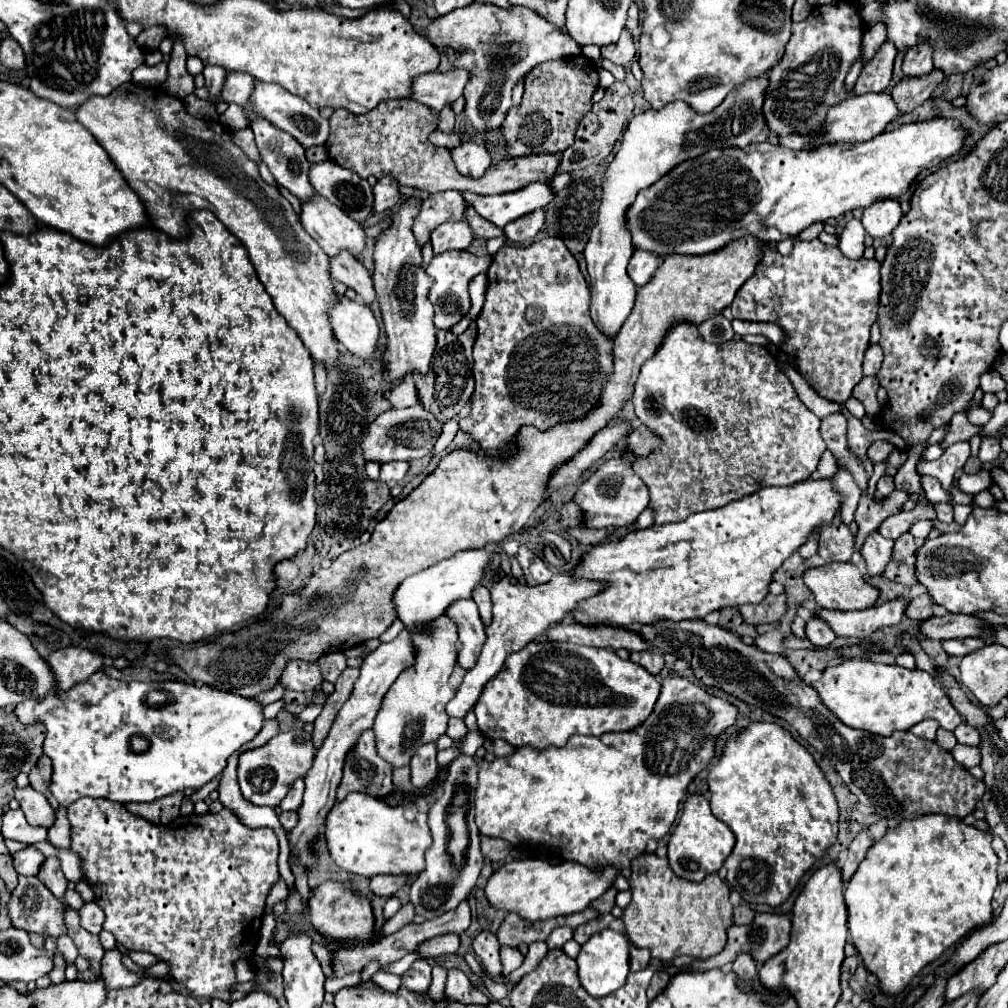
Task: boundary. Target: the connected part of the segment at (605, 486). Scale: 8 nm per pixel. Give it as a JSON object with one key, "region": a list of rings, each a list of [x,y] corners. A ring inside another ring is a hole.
{"region":[[[606,460],[598,466],[598,470],[590,472],[588,478],[578,486],[576,494],[572,496],[572,502],[578,504],[582,510],[584,524],[582,528],[620,528],[630,526],[636,522],[638,514],[648,506],[648,488],[644,488],[644,482],[632,472],[632,466],[622,460]]]}

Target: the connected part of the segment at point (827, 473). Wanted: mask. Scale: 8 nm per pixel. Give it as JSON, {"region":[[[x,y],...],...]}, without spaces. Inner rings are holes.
{"region":[[[826,450],[826,452],[822,454],[822,460],[820,460],[820,464],[818,464],[818,470],[814,472],[812,478],[832,478],[836,470],[838,470],[838,468],[836,468],[836,460],[834,460],[834,456]]]}

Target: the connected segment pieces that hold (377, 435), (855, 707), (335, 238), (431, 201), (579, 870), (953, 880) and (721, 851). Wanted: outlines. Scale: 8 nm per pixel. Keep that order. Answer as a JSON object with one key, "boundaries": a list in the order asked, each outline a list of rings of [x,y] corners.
{"boundaries":[[[[416,402],[410,408],[390,408],[370,424],[368,436],[362,442],[364,458],[376,460],[382,464],[392,462],[392,460],[408,460],[410,462],[416,458],[424,458],[426,454],[432,452],[440,432],[442,432],[442,424],[420,402]]],[[[844,660],[838,666],[828,666],[822,672],[822,678],[814,684],[810,684],[818,696],[820,702],[834,714],[838,716],[840,722],[844,722],[850,728],[860,728],[872,734],[880,734],[880,736],[890,736],[894,730],[910,730],[914,724],[918,724],[920,720],[926,718],[934,718],[940,722],[942,728],[946,730],[954,730],[962,718],[956,712],[956,708],[952,706],[950,698],[942,692],[942,688],[936,684],[936,680],[924,672],[924,670],[906,670],[900,666],[888,666],[888,664],[878,664],[872,660]]],[[[322,196],[302,204],[300,222],[330,258],[338,256],[342,250],[348,250],[354,258],[358,258],[366,246],[362,224],[352,220],[336,208],[336,204],[324,200]]],[[[458,190],[430,194],[424,200],[422,210],[414,224],[414,232],[416,232],[416,238],[420,240],[420,246],[424,246],[430,240],[430,234],[436,226],[440,226],[448,220],[464,220],[466,208],[468,208],[468,204],[466,204],[462,192],[458,192]]],[[[510,860],[506,866],[498,868],[488,884],[486,896],[492,906],[502,908],[506,912],[516,912],[526,920],[546,920],[556,916],[568,916],[574,912],[584,910],[596,898],[600,898],[616,878],[616,868],[608,866],[602,872],[590,870],[580,866],[578,862],[562,862],[562,864],[548,864],[546,860]]],[[[928,814],[928,816],[918,816],[912,820],[902,820],[896,828],[890,828],[882,840],[872,844],[866,858],[860,862],[856,874],[850,878],[846,892],[844,892],[844,900],[846,900],[846,910],[848,910],[848,934],[852,938],[852,944],[856,946],[858,954],[862,956],[866,970],[870,970],[878,978],[878,986],[880,986],[882,994],[886,994],[886,996],[900,994],[926,964],[940,958],[950,946],[954,946],[960,938],[964,938],[974,928],[978,928],[982,924],[986,926],[992,922],[992,906],[990,904],[992,904],[992,894],[998,886],[996,868],[998,868],[998,856],[992,850],[992,836],[988,832],[982,832],[974,826],[964,824],[964,820],[960,820],[960,818],[952,818],[946,814]]],[[[690,796],[684,802],[684,812],[670,836],[668,842],[668,862],[676,876],[692,882],[704,880],[708,874],[714,874],[722,868],[724,860],[730,856],[734,848],[734,834],[732,830],[720,822],[712,812],[710,804],[704,796]]]]}

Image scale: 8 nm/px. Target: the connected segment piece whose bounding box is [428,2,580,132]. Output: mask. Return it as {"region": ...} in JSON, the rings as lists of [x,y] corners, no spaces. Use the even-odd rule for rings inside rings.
{"region":[[[472,2],[468,8],[452,10],[450,14],[438,16],[428,26],[428,40],[440,50],[452,48],[458,56],[441,57],[438,70],[447,72],[464,68],[470,80],[464,88],[466,116],[478,132],[494,130],[504,122],[506,112],[512,108],[512,88],[524,80],[524,76],[538,64],[558,60],[566,56],[578,56],[580,46],[562,30],[558,30],[548,18],[526,6],[500,8],[494,4]],[[512,44],[518,44],[518,52],[504,52]]]}

